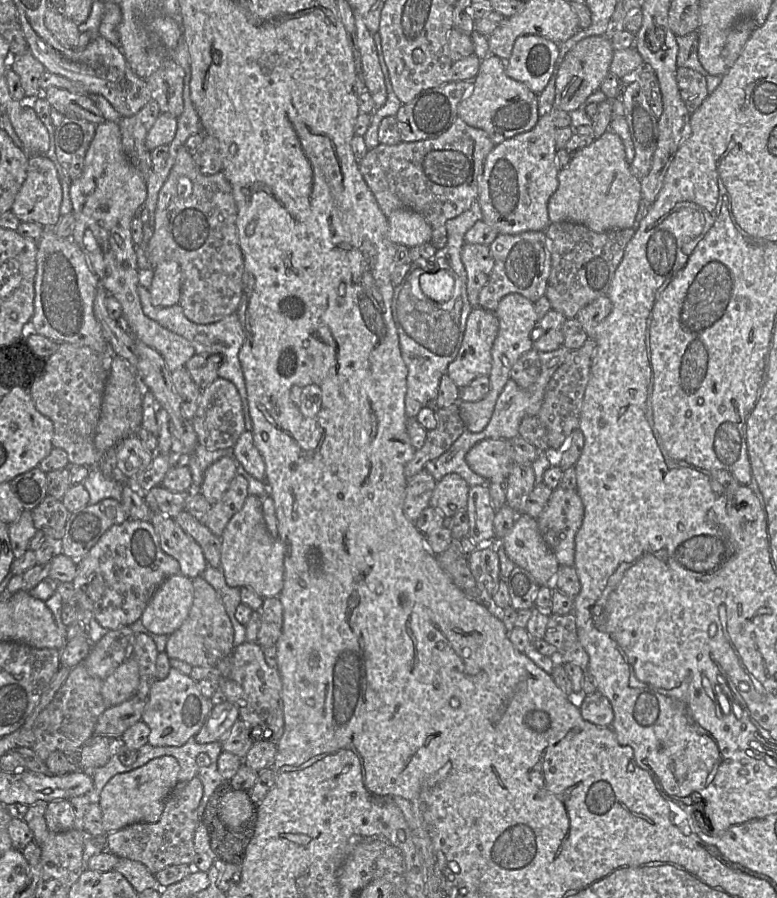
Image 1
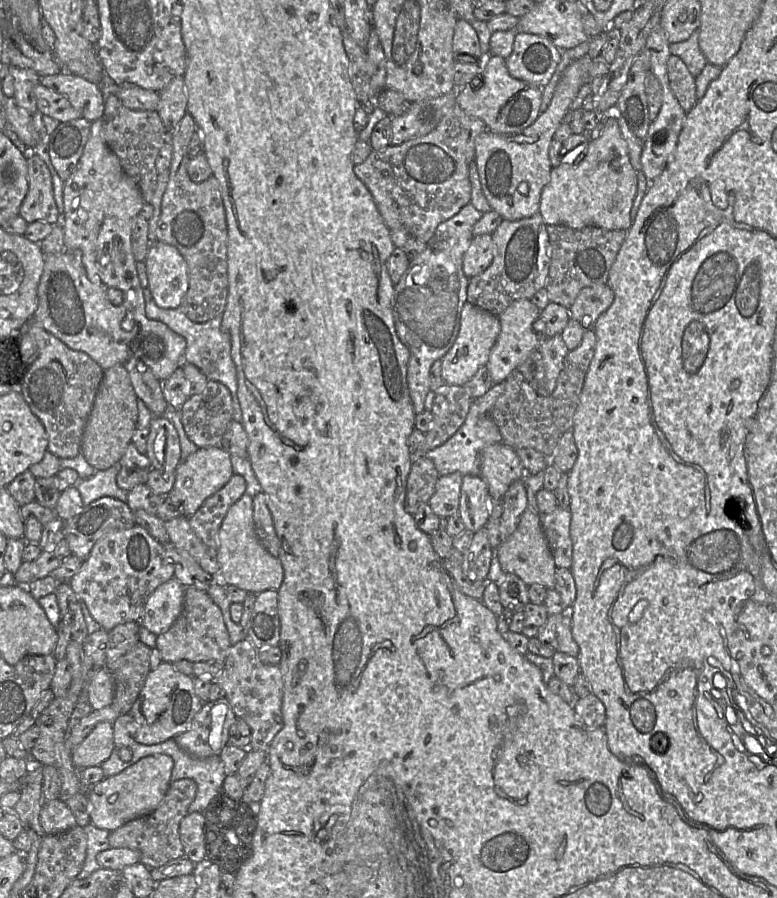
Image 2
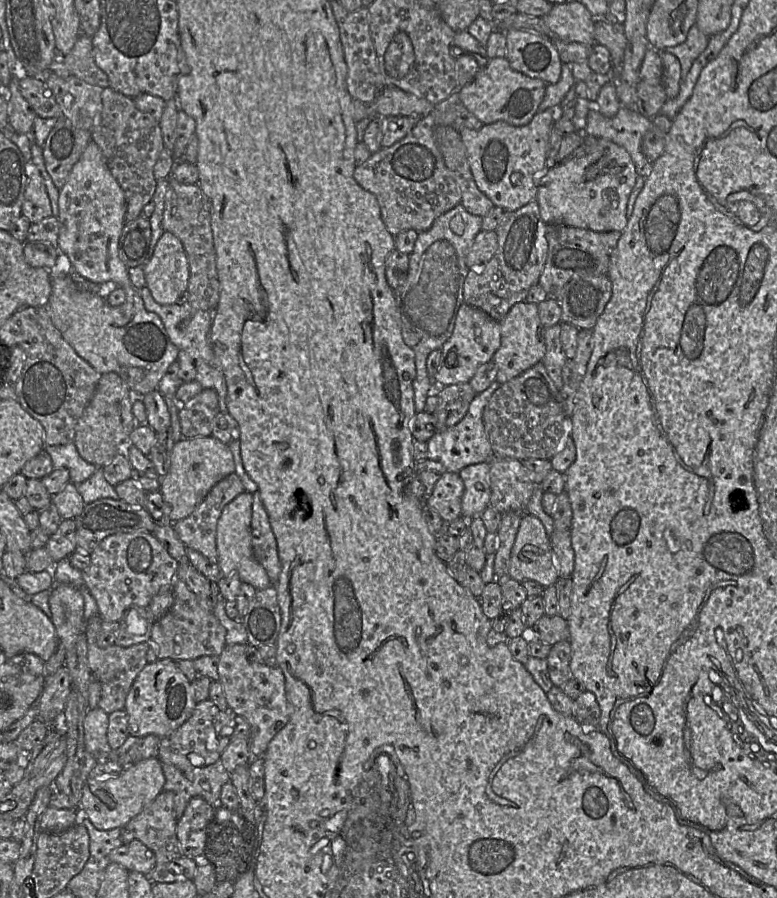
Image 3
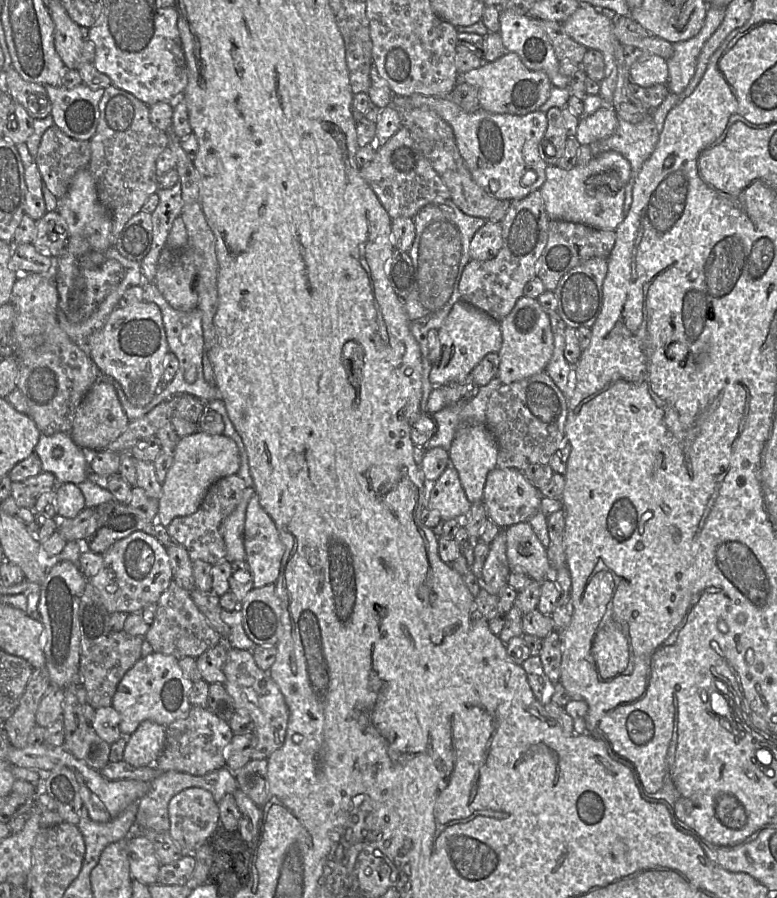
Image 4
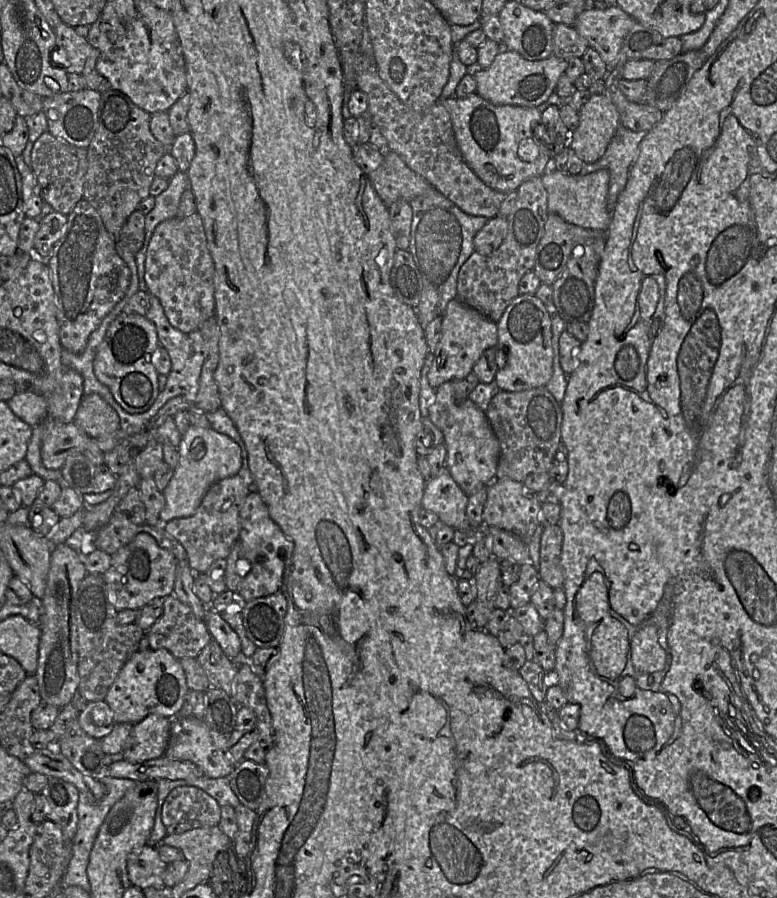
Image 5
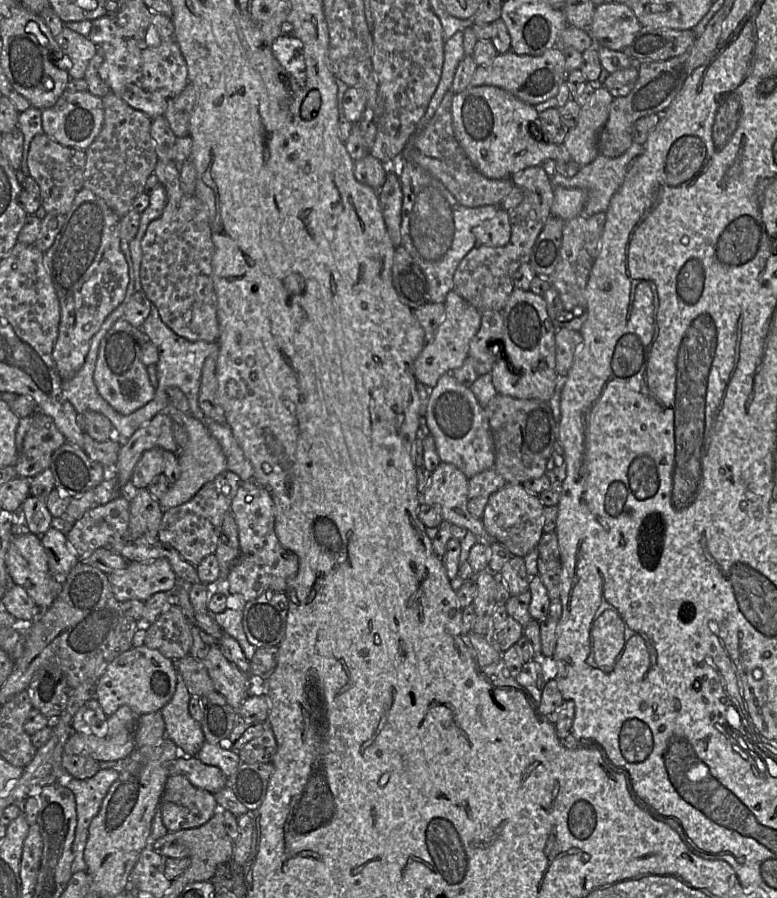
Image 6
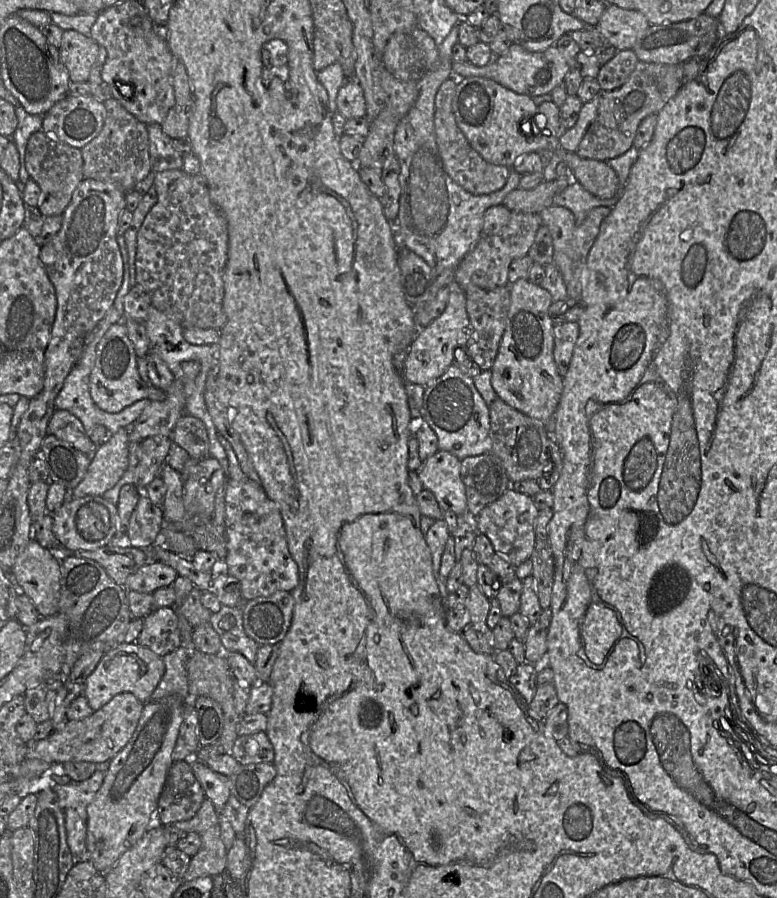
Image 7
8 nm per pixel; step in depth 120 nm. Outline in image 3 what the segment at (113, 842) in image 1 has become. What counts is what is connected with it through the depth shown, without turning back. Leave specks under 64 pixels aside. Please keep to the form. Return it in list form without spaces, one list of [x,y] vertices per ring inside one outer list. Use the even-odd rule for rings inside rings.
[[[162,791],[121,829],[122,843],[141,841],[154,853],[156,865],[169,863],[182,856],[176,834],[174,798],[173,792]]]

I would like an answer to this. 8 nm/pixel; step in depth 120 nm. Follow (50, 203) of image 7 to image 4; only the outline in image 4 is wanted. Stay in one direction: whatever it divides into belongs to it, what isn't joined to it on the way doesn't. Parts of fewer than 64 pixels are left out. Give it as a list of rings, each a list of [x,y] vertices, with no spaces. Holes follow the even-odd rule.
[[[53,125],[41,138],[35,163],[44,186],[61,199],[76,173],[87,168],[90,158],[90,141],[71,138]]]

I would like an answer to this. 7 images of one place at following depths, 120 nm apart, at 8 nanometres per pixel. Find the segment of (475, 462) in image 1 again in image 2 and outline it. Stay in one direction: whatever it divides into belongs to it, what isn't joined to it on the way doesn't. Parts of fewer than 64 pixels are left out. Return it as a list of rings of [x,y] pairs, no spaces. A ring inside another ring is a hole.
[[[502,442],[482,450],[480,468],[492,499],[502,499],[510,485],[525,476],[516,450]]]

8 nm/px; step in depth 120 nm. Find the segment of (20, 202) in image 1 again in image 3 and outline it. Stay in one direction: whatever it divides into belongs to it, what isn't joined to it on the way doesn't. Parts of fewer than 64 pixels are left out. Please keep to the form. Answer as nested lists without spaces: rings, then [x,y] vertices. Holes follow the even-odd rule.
[[[32,160],[26,161],[25,171],[27,184],[21,215],[34,224],[52,216],[52,209],[40,171]]]

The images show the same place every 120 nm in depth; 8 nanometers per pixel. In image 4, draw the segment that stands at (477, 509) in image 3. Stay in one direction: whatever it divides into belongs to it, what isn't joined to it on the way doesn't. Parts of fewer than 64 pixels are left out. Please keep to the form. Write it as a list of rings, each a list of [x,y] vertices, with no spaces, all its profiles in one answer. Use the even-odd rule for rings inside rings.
[[[464,424],[458,428],[448,450],[450,466],[458,473],[461,485],[471,504],[483,501],[488,473],[497,467],[498,444],[486,424]]]

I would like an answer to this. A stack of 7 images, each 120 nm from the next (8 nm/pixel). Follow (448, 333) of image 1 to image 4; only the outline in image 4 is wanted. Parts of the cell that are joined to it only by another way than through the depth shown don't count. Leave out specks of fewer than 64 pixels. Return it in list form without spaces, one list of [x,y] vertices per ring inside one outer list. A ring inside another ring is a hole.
[[[451,199],[439,200],[424,206],[415,216],[415,239],[408,254],[416,272],[416,286],[403,300],[409,319],[410,330],[418,342],[422,354],[421,412],[426,413],[427,402],[433,385],[429,374],[432,363],[428,359],[428,332],[439,330],[452,306],[461,300],[459,281],[464,267],[470,261],[470,242],[486,220],[463,213]]]

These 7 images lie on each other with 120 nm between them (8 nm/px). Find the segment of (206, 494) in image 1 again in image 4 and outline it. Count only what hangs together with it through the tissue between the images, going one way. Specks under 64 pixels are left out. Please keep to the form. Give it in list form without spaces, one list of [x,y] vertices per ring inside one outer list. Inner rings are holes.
[[[198,430],[179,438],[174,449],[174,460],[162,482],[157,521],[167,527],[175,517],[193,514],[200,507],[210,486],[226,477],[237,474],[240,453],[236,443],[224,434],[209,434]]]

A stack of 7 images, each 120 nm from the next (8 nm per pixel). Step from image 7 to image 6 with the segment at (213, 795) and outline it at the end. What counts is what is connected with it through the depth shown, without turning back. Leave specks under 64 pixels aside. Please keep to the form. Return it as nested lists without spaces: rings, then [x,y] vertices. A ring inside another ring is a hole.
[[[179,755],[170,764],[170,774],[181,774],[195,787],[212,794],[220,791],[228,782],[228,778],[218,767],[204,764],[196,756]]]

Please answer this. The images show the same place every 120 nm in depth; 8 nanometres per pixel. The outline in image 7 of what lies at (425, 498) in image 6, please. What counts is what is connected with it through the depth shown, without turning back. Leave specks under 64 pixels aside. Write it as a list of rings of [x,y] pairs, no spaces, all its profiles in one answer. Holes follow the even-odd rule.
[[[440,449],[418,470],[424,489],[434,494],[443,511],[452,511],[457,516],[468,511],[466,488],[460,471],[461,460]]]

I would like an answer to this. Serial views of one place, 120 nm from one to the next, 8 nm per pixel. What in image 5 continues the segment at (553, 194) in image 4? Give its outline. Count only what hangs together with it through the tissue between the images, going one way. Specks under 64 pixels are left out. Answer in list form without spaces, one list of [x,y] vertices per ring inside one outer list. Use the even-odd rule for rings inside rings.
[[[548,169],[542,175],[542,182],[548,193],[548,211],[557,214],[568,223],[606,232],[611,217],[607,210],[607,196],[610,174],[601,169],[586,175],[571,175],[556,169]]]

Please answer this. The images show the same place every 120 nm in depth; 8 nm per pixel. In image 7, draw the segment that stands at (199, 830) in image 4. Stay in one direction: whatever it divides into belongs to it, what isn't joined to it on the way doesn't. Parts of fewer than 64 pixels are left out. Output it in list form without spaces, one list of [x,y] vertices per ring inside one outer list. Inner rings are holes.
[[[190,761],[172,764],[158,800],[156,816],[163,826],[193,818],[206,799]]]

